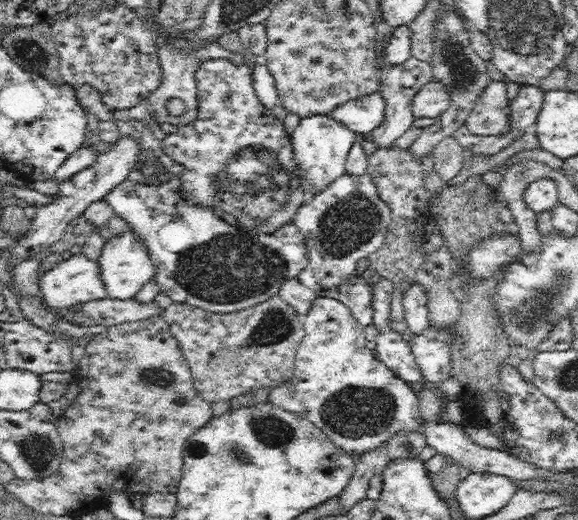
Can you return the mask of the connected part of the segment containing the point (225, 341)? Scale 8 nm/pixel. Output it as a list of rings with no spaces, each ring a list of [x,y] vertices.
[[[278,293],[253,307],[221,314],[172,302],[162,317],[189,367],[193,387],[207,401],[230,401],[258,386],[276,388],[293,376],[304,323]]]

